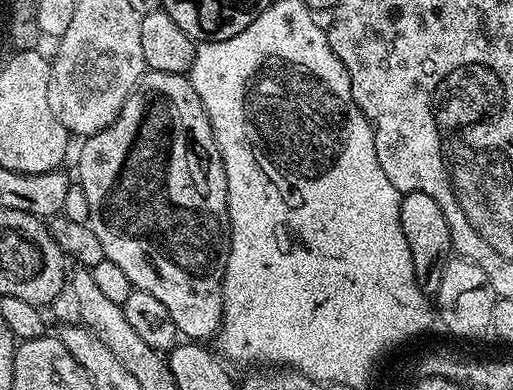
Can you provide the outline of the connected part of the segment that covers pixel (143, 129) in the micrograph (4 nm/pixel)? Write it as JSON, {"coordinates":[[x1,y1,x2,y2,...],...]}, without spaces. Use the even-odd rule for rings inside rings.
{"coordinates":[[145,71,136,89,126,98,118,118,101,132,87,137,80,148,80,176,78,183,82,190,86,190,86,202,90,202,88,224,98,234,98,242,102,242,104,259,114,262,130,278,133,289,138,292,151,294,166,306,170,318,174,318,174,326,181,337,192,342,208,342,208,339,219,333,221,324,224,323,224,271,228,261,228,187,224,163,212,133,206,110,194,90,191,79,187,75,166,74,165,72]]}

